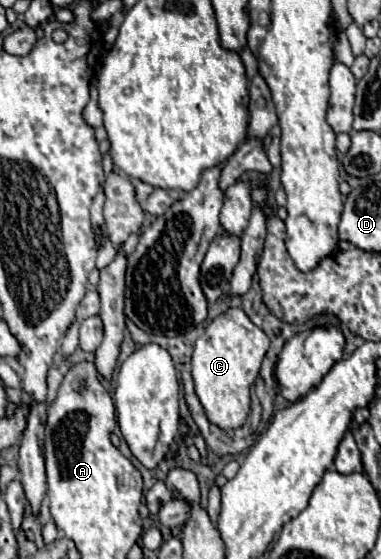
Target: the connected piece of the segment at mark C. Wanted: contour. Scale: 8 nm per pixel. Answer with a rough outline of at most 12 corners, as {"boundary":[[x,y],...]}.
{"boundary":[[241,308],[205,326],[191,368],[213,424],[239,428],[267,334]]}

